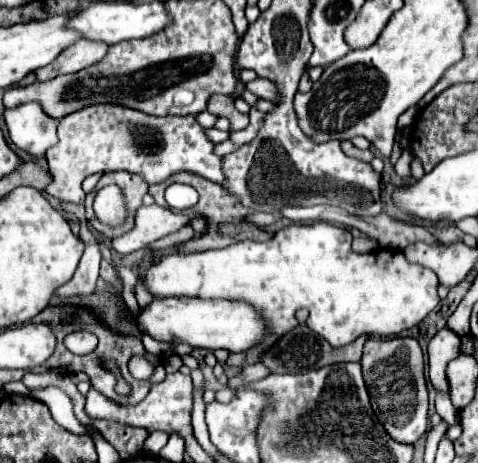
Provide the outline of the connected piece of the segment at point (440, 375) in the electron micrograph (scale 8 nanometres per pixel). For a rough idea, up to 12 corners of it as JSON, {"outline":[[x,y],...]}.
{"outline":[[441,328],[429,342],[429,378],[449,394],[447,364],[461,354],[461,338]]}

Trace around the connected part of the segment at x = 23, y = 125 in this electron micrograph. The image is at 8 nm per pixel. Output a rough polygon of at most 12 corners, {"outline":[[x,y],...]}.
{"outline":[[29,102],[5,110],[13,144],[45,156],[57,142],[57,120]]}

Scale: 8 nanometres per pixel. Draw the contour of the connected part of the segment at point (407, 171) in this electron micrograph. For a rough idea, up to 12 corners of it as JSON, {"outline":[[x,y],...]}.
{"outline":[[401,154],[395,172],[403,180],[411,178],[411,154]]}

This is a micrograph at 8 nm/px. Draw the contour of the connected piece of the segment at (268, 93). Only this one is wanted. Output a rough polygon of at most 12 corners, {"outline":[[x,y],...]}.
{"outline":[[271,80],[247,82],[255,96],[279,102],[279,90]]}

